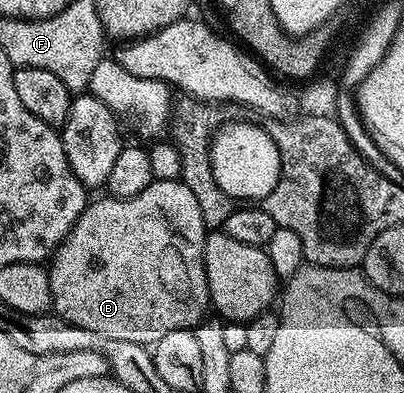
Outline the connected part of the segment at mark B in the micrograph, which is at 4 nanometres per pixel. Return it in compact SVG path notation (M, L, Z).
M178 177L163 178L151 182L145 192L137 192L137 196L128 198L113 198L102 196L96 200L88 201L87 207L81 212L81 216L73 224L73 228L65 236L65 240L55 249L54 254L49 259L49 288L51 289L51 304L54 313L63 321L76 326L82 330L87 330L94 334L96 339L102 340L129 340L133 344L141 344L150 347L161 336L168 332L177 332L178 330L194 330L200 322L204 321L206 310L211 306L211 297L209 296L209 284L207 283L207 273L203 263L203 245L209 233L207 225L203 222L203 213L201 204L197 204L197 196L189 192L189 188Z

